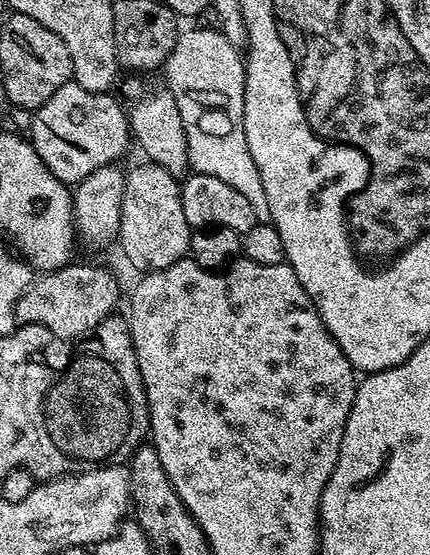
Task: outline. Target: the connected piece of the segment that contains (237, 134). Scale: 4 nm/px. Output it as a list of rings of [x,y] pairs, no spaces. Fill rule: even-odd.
[[[213,26],[198,27],[195,31],[183,30],[179,34],[176,45],[172,49],[172,53],[167,57],[164,64],[164,72],[166,71],[165,86],[170,88],[172,97],[176,101],[176,109],[180,109],[180,121],[184,121],[184,133],[188,137],[188,157],[190,158],[190,166],[197,174],[207,175],[208,177],[217,177],[220,181],[225,181],[227,185],[232,185],[232,189],[236,189],[242,196],[249,201],[252,209],[256,213],[259,221],[269,220],[270,210],[268,209],[268,199],[264,197],[264,183],[260,181],[260,173],[256,169],[256,163],[252,161],[252,157],[248,153],[248,141],[244,137],[244,93],[246,92],[246,65],[243,56],[240,54],[239,48],[228,42],[221,32]]]

